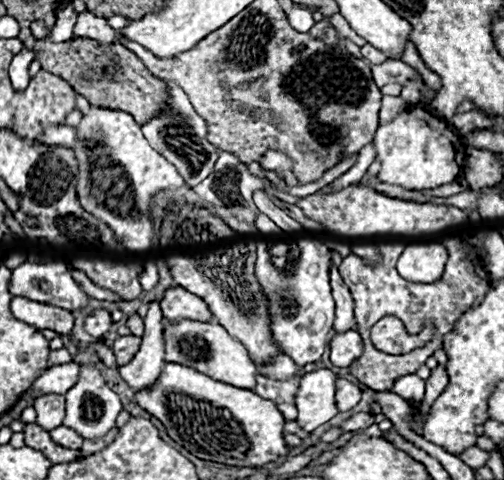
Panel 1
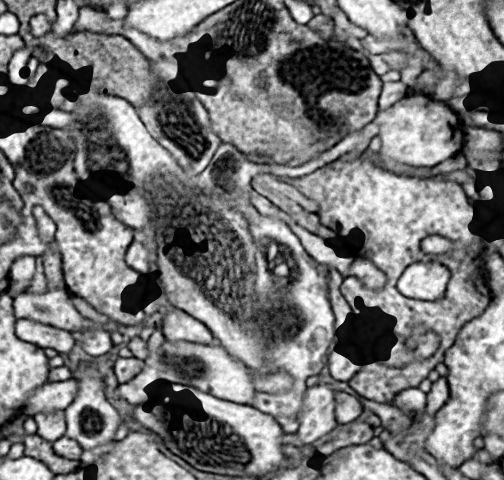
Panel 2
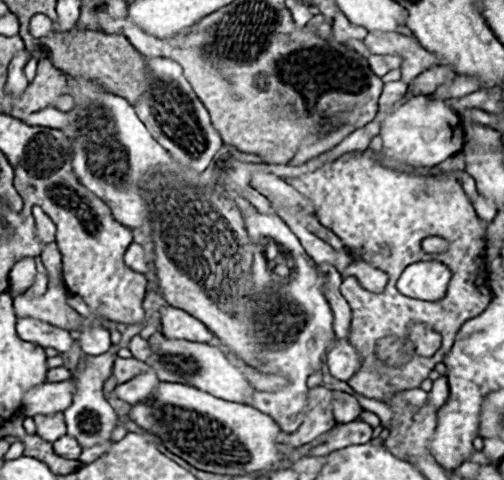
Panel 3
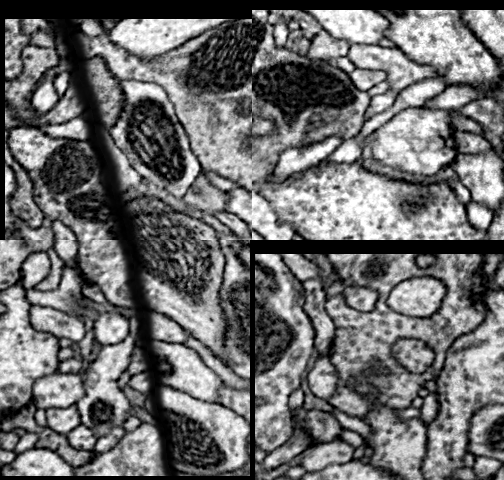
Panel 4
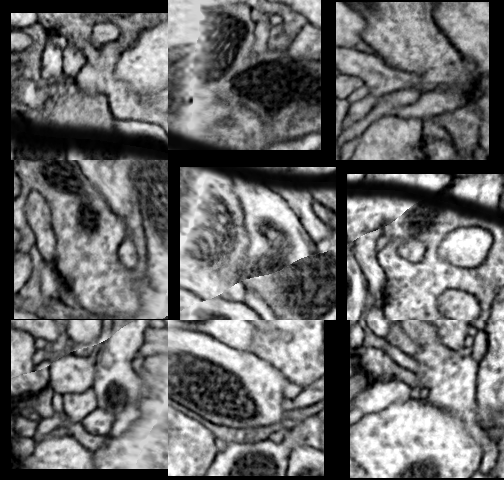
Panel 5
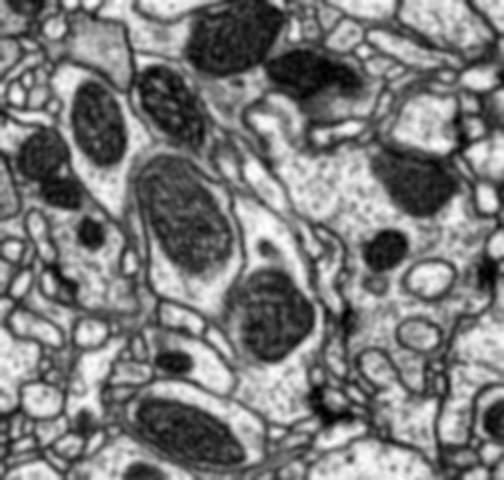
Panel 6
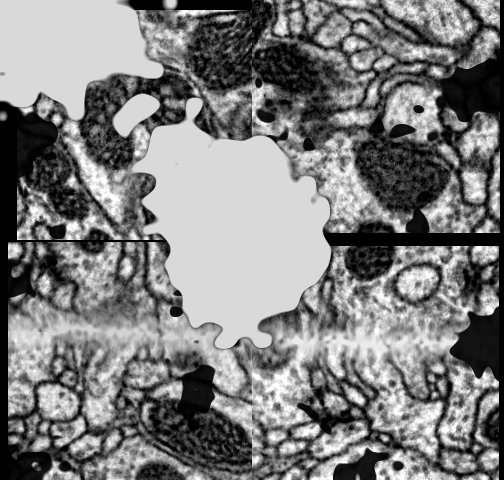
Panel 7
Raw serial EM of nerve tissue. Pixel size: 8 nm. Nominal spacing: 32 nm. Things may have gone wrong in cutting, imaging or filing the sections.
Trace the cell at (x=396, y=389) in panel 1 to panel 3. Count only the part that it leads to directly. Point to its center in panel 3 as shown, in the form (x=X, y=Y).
(x=417, y=398)

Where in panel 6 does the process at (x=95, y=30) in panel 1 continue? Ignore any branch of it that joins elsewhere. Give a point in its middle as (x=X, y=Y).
(x=237, y=51)

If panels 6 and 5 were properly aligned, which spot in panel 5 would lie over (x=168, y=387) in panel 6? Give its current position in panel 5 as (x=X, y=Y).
(x=180, y=337)

